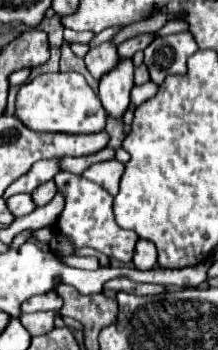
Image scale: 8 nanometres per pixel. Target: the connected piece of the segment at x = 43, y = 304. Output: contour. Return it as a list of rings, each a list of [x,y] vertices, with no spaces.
[[[50,290],[28,298],[26,302],[22,302],[20,308],[22,308],[22,314],[26,314],[26,312],[38,312],[38,310],[58,310],[60,304],[62,304],[62,298],[54,290]]]

